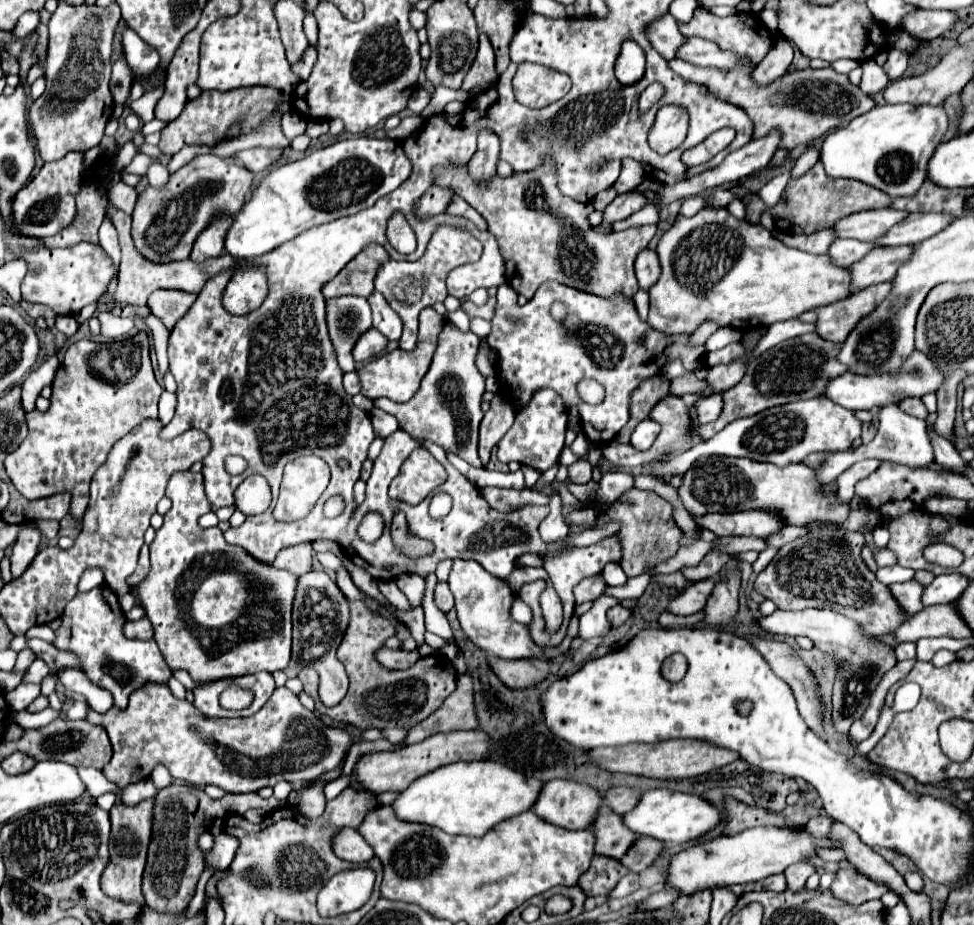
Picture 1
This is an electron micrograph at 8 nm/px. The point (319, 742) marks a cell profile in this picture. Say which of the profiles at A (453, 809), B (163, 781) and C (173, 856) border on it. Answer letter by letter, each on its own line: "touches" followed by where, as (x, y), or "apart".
A: apart
B: touches (166, 767)
C: touches (189, 784)

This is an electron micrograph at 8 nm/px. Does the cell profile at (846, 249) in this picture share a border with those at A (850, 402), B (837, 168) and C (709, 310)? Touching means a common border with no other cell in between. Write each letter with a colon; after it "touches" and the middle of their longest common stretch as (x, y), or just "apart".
A: apart
B: apart
C: touches (835, 262)

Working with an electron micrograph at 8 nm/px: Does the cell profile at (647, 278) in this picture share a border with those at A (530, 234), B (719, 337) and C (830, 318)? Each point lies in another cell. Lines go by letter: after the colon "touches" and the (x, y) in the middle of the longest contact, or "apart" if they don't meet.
A: touches (634, 268)
B: apart
C: apart

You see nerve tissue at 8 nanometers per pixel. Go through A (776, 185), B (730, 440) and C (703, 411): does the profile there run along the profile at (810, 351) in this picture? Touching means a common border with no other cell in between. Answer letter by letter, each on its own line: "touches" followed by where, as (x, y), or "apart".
A: apart
B: touches (761, 410)
C: touches (721, 407)

